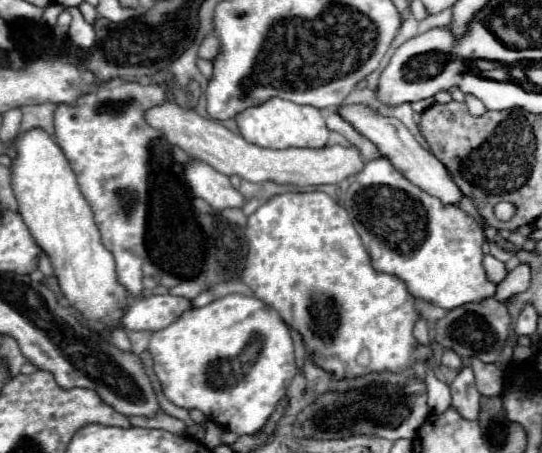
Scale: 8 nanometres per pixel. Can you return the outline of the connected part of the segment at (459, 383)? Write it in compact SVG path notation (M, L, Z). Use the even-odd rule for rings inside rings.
M463 367L449 387L451 387L451 405L465 419L477 419L479 417L479 397L481 395L479 395L479 391L475 387L473 369Z

